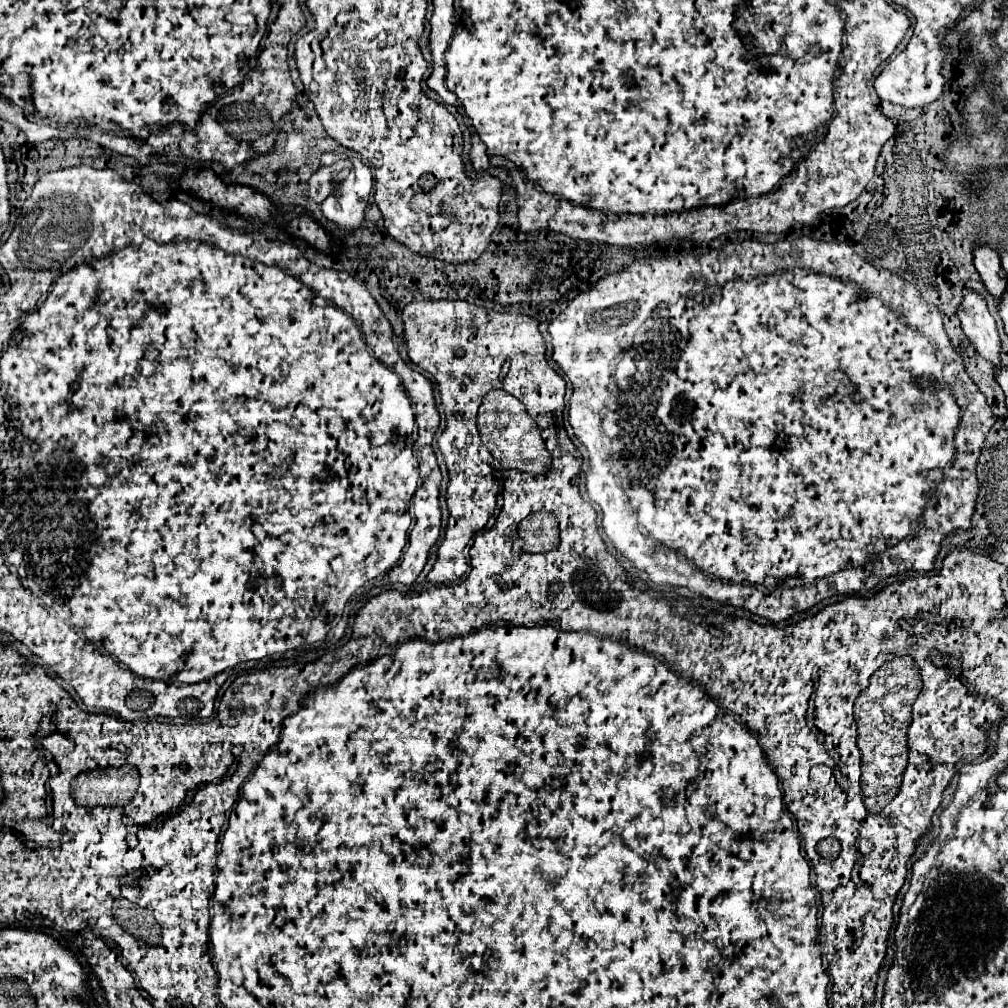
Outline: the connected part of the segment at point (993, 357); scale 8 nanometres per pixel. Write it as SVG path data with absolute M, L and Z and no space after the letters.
M967 289L957 317L961 319L961 327L975 349L987 361L999 365L999 335L995 329L995 319L991 317L983 295L979 295L975 289Z

